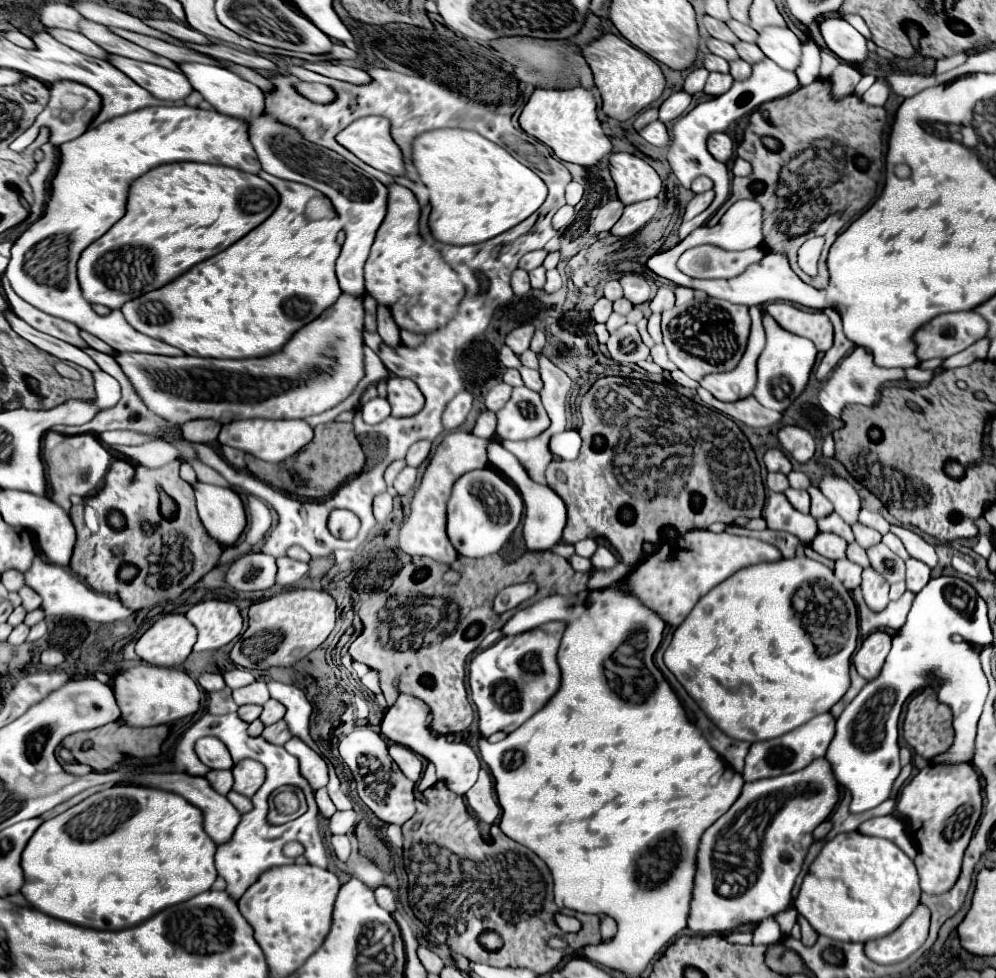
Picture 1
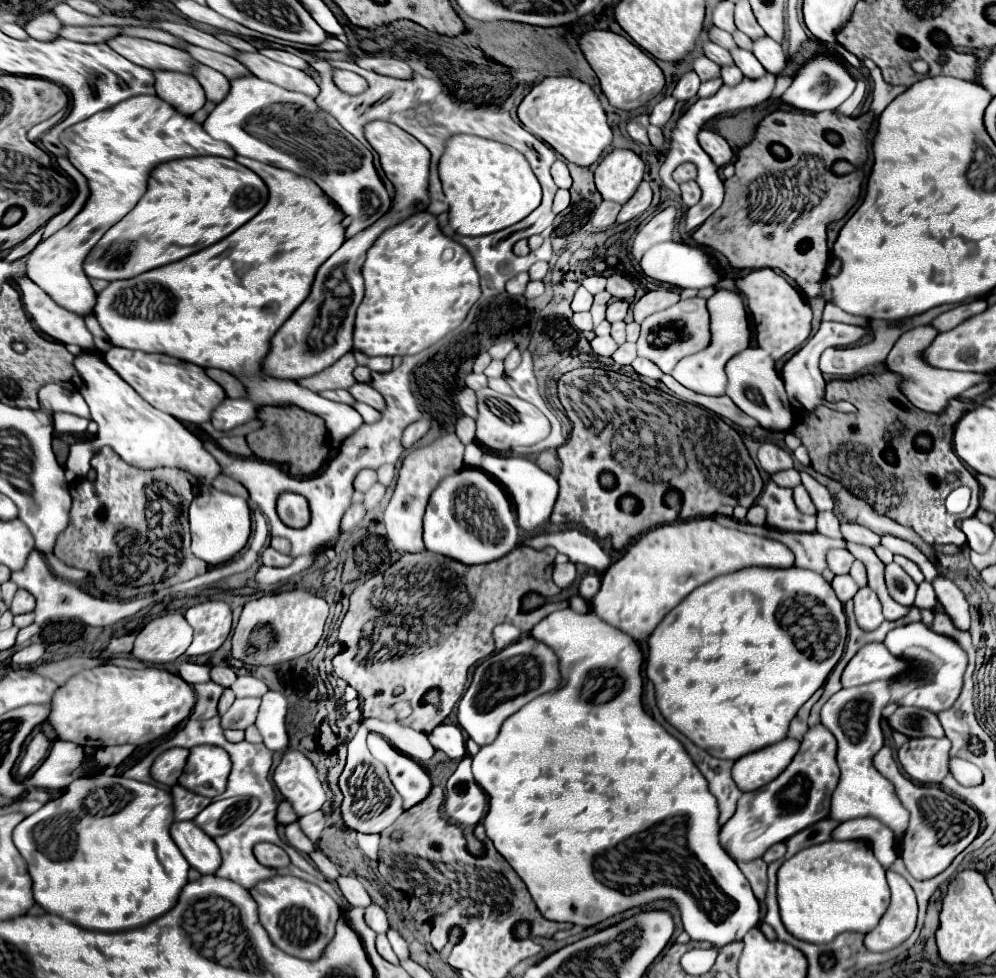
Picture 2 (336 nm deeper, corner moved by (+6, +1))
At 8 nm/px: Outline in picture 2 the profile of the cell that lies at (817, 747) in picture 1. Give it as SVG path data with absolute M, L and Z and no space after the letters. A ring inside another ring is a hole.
M786 737L780 743L752 751L750 755L744 755L734 763L732 779L736 781L740 791L756 791L764 787L764 783L770 783L776 775L780 775L790 765L798 749L800 741Z

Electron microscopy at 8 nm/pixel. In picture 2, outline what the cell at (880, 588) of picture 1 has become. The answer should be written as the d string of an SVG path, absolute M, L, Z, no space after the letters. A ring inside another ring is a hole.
M862 587L854 595L854 613L856 613L856 621L864 631L872 631L884 621L878 595L870 587Z

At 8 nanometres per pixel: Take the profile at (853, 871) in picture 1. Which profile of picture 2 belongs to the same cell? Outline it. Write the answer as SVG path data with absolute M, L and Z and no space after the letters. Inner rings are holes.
M826 841L786 859L778 871L778 903L788 933L808 943L830 943L840 933L872 931L890 905L886 871L864 841Z

